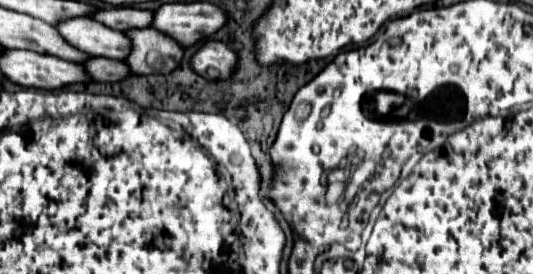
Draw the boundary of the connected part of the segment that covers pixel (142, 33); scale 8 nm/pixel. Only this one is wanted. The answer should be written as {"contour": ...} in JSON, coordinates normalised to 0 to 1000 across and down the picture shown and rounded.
{"contour":[[[285,99],[236,113],[236,128],[248,142],[248,193],[236,230],[251,266],[315,274],[319,259],[338,245],[345,172],[330,142],[319,142],[319,128],[304,128]]]}

